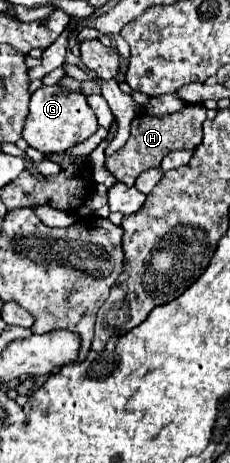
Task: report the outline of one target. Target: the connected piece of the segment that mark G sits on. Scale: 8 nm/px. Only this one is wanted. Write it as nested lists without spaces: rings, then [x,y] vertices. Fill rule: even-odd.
[[[58,85],[52,87],[40,87],[30,97],[30,115],[24,125],[22,137],[26,143],[34,149],[38,149],[42,155],[50,153],[62,153],[88,137],[92,137],[98,131],[96,115],[92,115],[92,109],[86,103],[86,97],[82,93],[64,91]]]

